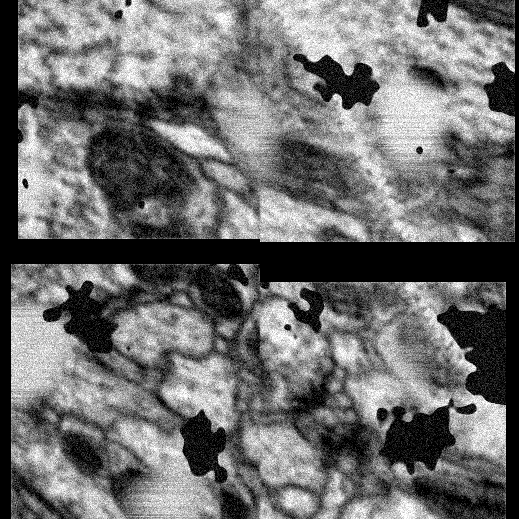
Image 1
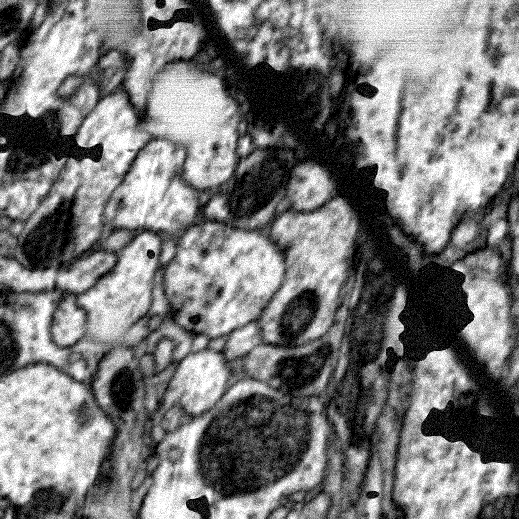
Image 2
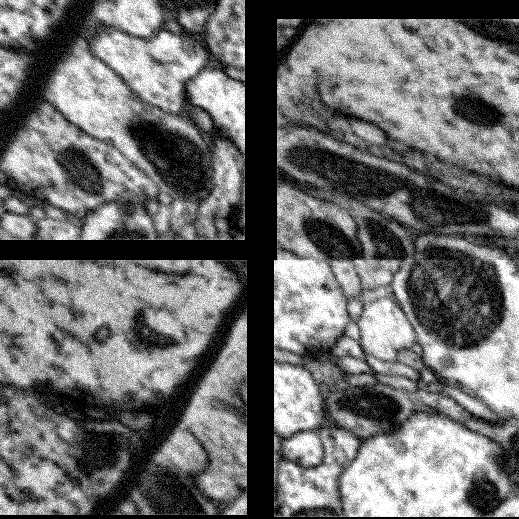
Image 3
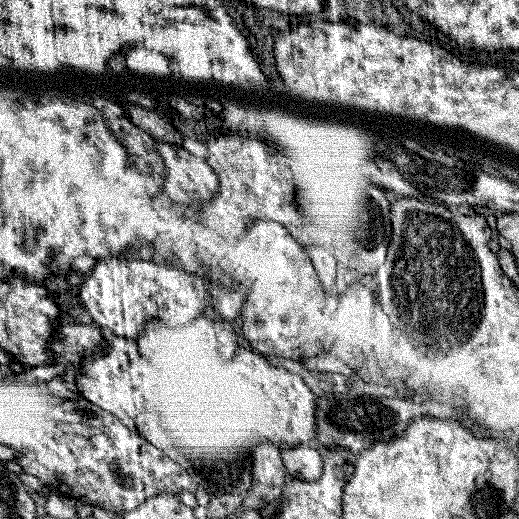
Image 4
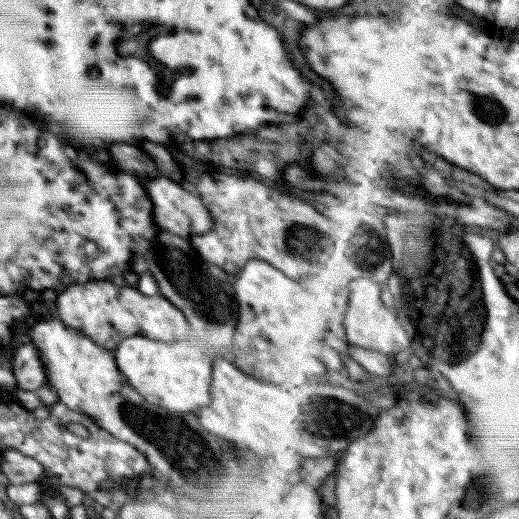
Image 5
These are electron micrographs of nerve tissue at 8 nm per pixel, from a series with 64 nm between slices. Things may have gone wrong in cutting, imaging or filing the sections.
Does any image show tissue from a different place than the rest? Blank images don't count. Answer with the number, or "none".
none

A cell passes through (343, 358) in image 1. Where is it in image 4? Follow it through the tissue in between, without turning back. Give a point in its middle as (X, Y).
(326, 267)

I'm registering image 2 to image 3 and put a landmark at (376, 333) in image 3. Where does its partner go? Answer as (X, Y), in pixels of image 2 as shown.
(198, 369)

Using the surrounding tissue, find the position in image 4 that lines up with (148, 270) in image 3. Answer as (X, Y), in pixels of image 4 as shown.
(129, 6)

